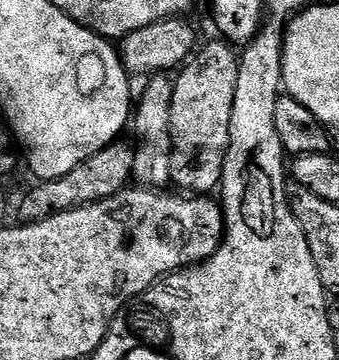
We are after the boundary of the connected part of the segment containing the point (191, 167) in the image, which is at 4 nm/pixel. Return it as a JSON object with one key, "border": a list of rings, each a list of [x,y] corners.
{"border":[[[225,40],[217,41],[208,43],[203,50],[201,47],[177,71],[173,79],[172,144],[174,147],[170,182],[178,185],[179,187],[175,187],[179,191],[190,196],[206,196],[219,189],[226,149],[230,147],[232,100],[236,96],[239,55],[231,43]]]}

